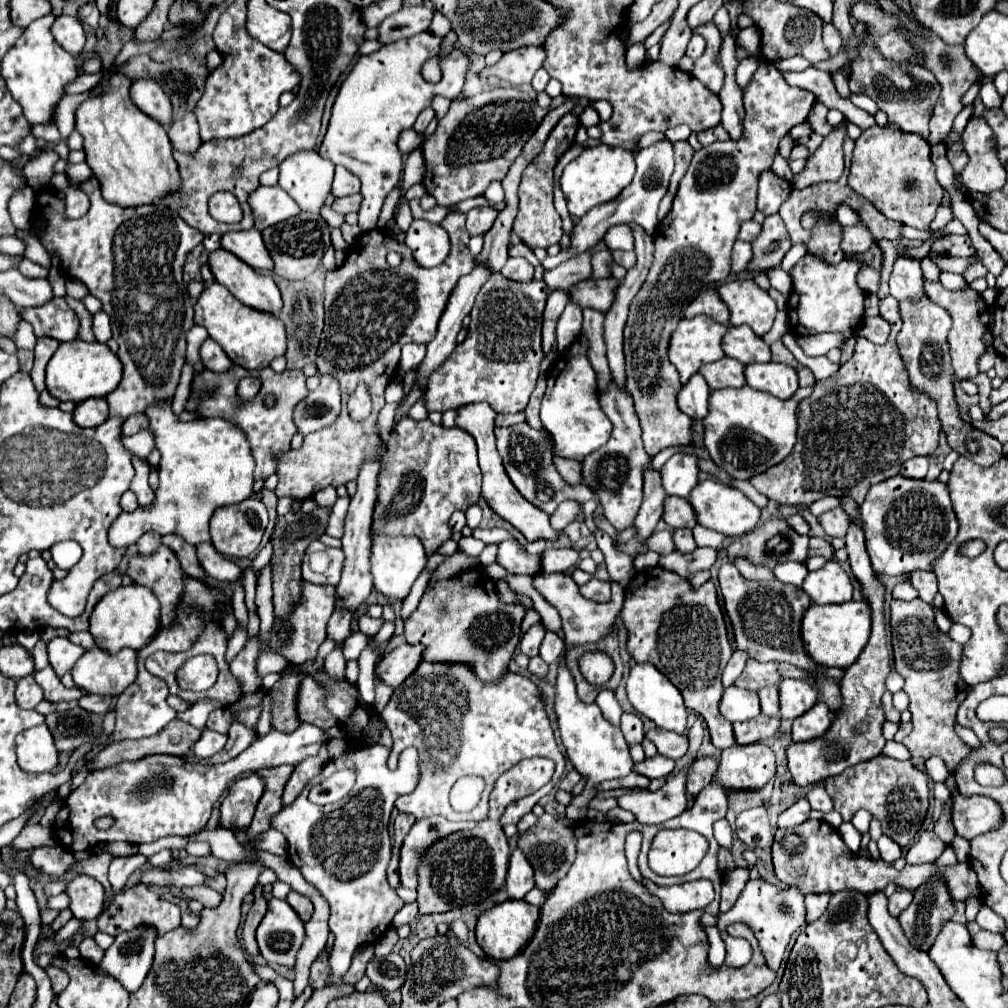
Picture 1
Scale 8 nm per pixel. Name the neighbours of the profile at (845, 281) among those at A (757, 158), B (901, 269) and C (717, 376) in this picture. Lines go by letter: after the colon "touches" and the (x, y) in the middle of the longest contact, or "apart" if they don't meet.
A: apart
B: apart
C: apart

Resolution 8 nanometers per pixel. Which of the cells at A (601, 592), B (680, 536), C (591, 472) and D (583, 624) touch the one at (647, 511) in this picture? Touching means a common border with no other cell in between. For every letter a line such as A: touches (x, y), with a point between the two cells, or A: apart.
A: apart
B: apart
C: touches (642, 493)
D: apart

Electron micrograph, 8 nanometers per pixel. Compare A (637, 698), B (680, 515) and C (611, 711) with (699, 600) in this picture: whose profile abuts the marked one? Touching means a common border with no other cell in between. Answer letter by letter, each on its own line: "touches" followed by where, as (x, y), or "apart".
A: touches (668, 679)
B: apart
C: apart

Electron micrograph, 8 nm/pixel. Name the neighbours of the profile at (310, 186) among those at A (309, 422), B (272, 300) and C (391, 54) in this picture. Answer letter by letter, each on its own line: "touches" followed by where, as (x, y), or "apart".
A: apart
B: apart
C: touches (326, 158)

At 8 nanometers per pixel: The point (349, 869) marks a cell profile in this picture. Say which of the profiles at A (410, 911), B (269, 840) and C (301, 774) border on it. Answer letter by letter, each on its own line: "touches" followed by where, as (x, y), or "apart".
A: touches (396, 914)
B: touches (284, 837)
C: touches (296, 798)

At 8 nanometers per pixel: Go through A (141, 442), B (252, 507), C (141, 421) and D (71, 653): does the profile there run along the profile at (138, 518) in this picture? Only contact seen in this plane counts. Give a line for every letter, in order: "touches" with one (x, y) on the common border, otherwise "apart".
A: touches (153, 436)
B: touches (221, 507)
C: touches (148, 420)
D: apart

